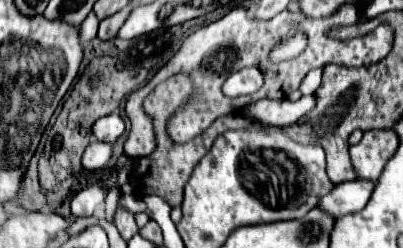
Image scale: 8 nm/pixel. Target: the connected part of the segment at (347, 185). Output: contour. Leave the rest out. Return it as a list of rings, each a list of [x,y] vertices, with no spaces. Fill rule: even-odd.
[[[352,180],[352,182],[342,182],[338,186],[332,188],[330,194],[326,194],[318,208],[340,218],[344,214],[352,214],[358,212],[360,208],[364,208],[364,204],[370,200],[374,190],[374,182],[366,182],[366,180]]]

